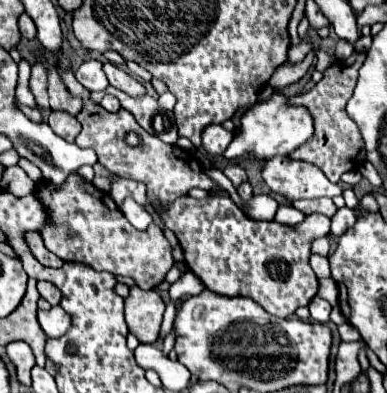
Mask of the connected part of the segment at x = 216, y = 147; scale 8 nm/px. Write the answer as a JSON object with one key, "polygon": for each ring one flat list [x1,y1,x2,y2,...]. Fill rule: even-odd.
{"polygon":[[209,125,203,131,203,147,211,155,221,155,227,149,229,139,233,139,233,133,223,125]]}

